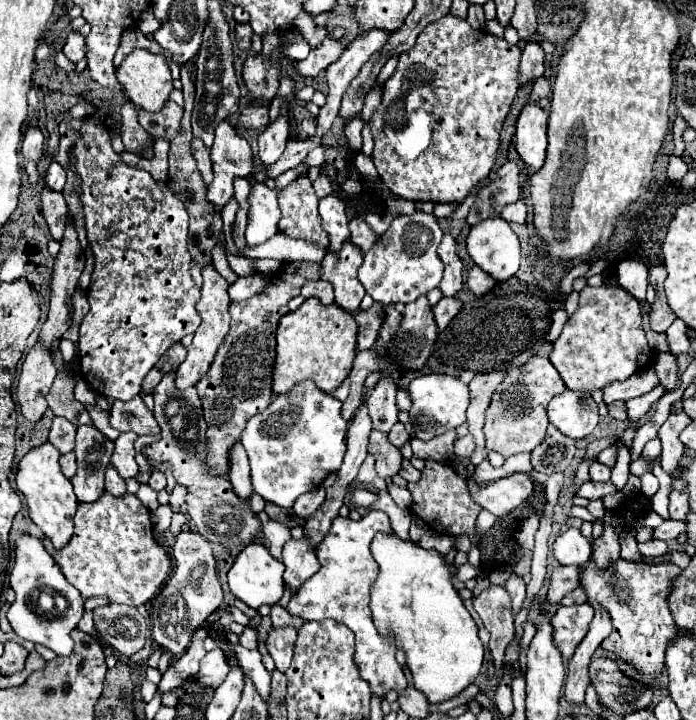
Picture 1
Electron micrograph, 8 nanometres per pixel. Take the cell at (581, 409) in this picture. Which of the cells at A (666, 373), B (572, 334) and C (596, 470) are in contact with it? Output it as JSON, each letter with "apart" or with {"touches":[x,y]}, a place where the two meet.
{"A":"apart","B":{"touches":[577,390]},"C":"apart"}

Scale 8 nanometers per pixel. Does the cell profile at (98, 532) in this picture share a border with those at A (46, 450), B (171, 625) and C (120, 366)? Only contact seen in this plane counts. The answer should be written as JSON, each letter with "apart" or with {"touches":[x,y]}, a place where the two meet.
{"A":{"touches":[71,535]},"B":{"touches":[166,579]},"C":"apart"}

